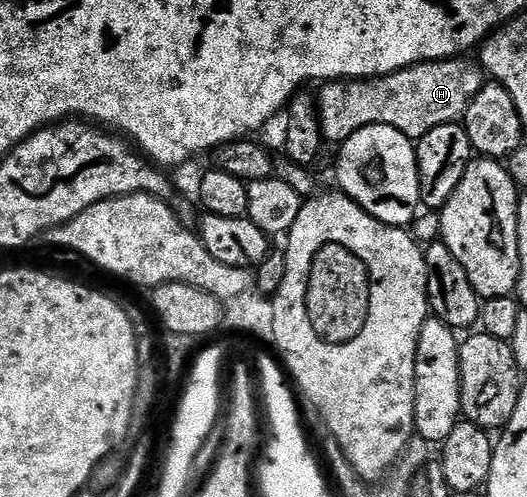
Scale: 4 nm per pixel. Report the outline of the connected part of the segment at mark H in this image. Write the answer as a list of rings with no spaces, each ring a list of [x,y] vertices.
[[[469,59],[425,61],[422,65],[413,65],[409,69],[400,69],[397,73],[388,73],[386,77],[324,82],[320,86],[321,94],[317,93],[315,97],[324,140],[329,143],[340,143],[355,135],[355,131],[372,125],[395,127],[395,131],[399,131],[403,136],[419,139],[435,127],[460,122],[483,84],[483,70],[480,64],[476,60],[465,60]]]

